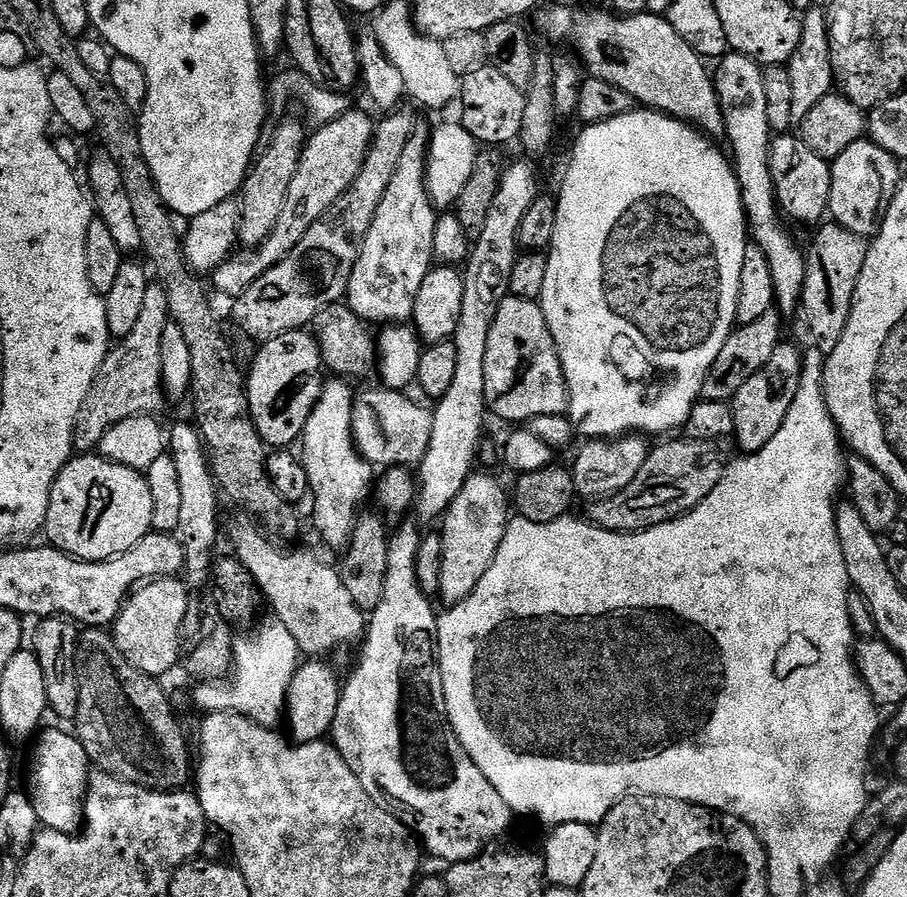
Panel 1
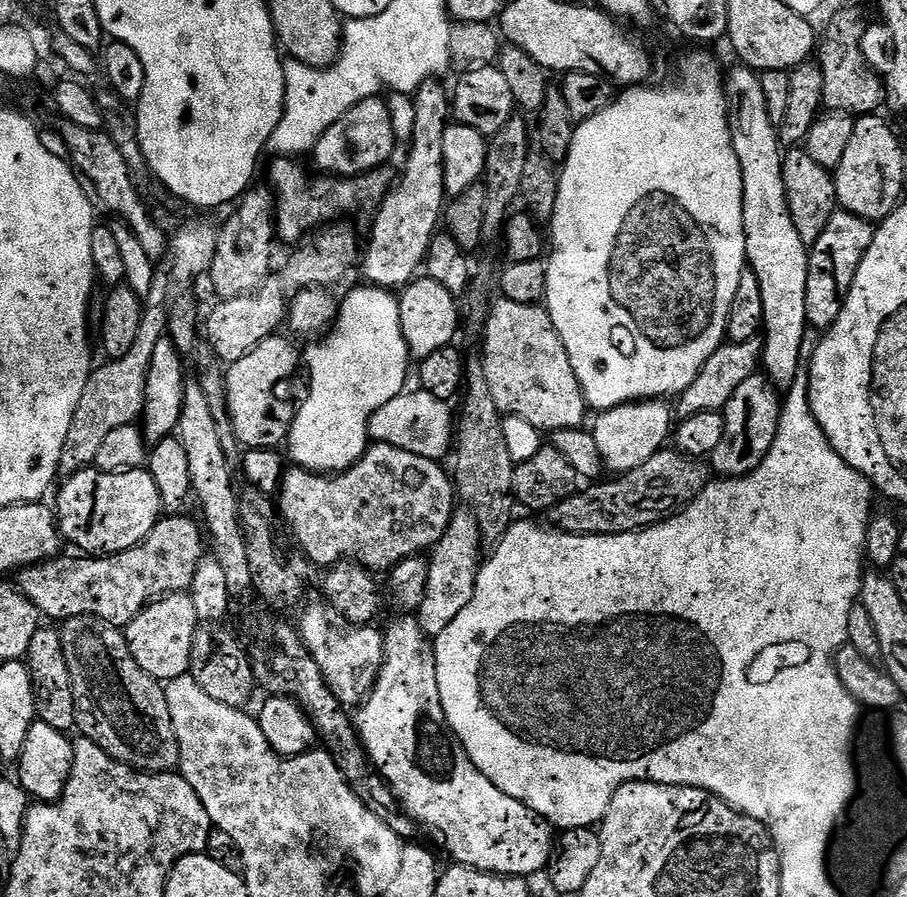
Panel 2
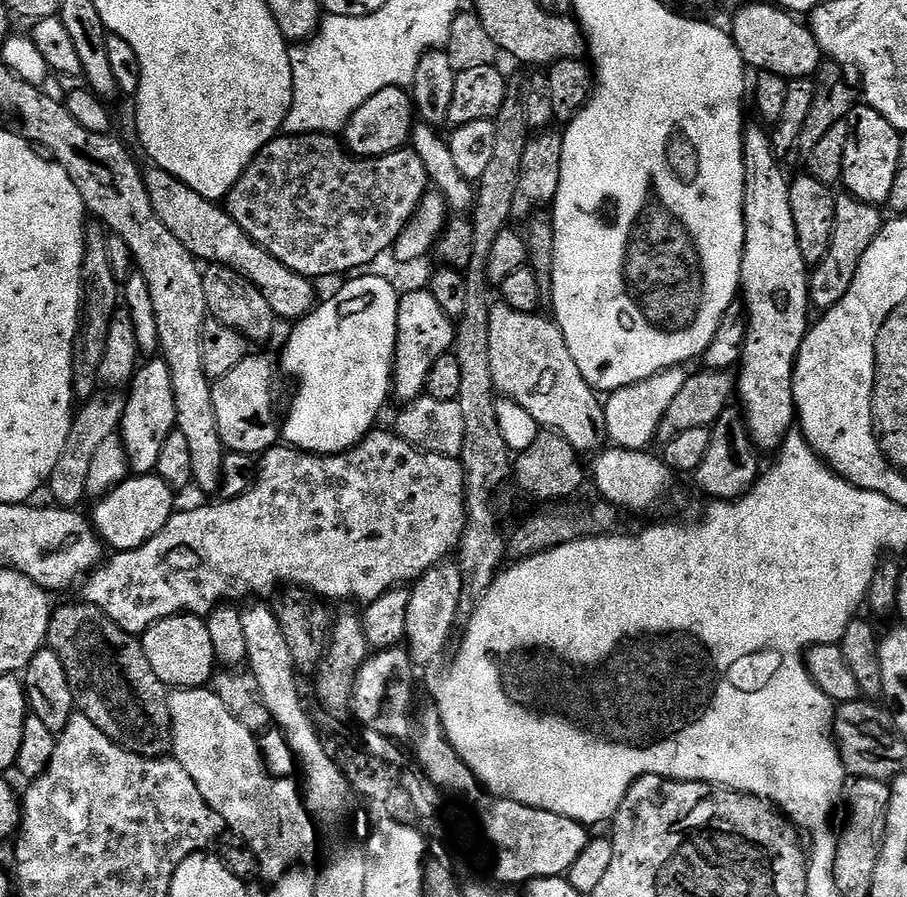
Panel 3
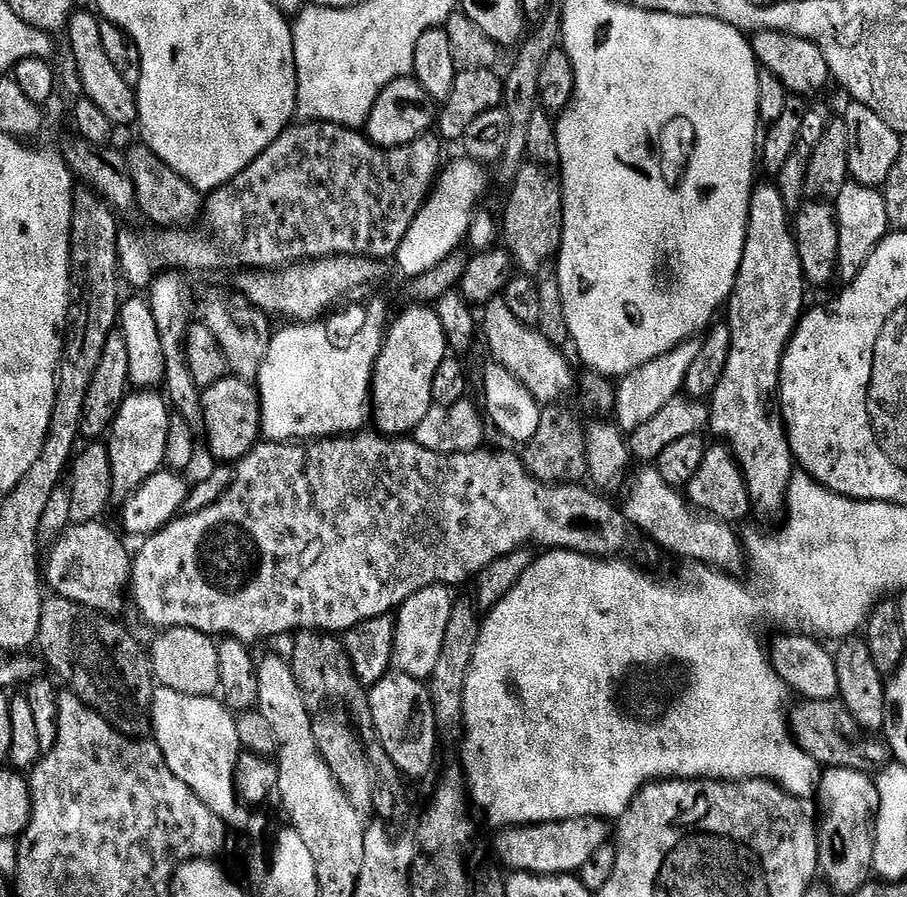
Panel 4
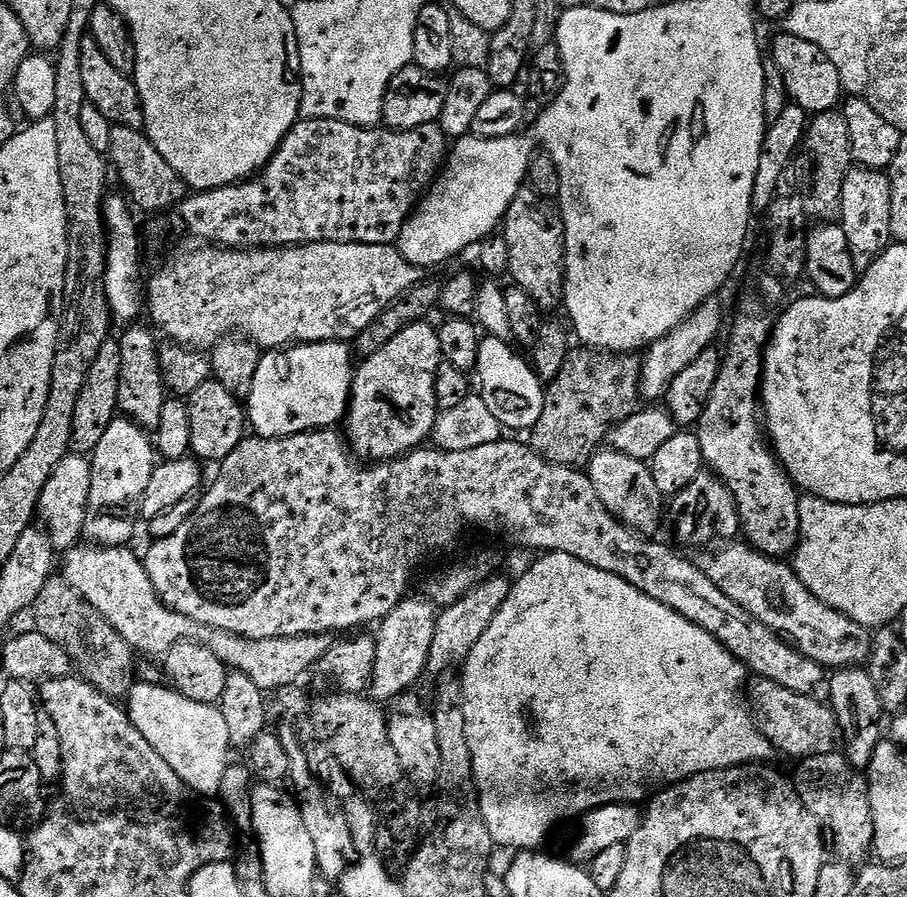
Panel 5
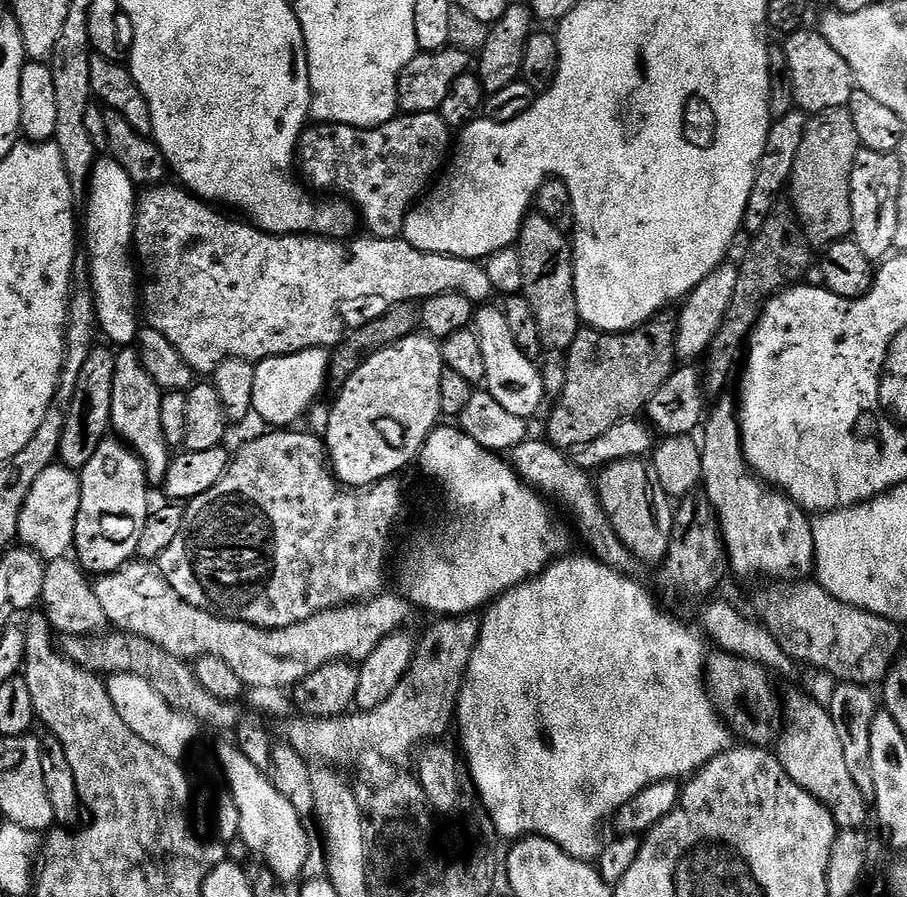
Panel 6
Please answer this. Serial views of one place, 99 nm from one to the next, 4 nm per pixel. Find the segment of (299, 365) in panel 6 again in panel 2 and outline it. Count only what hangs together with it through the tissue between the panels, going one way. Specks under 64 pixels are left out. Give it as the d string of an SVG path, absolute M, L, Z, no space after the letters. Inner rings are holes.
M375 286L356 288L345 300L339 301L340 315L336 323L323 338L317 339L302 356L302 364L308 368L308 397L304 405L299 405L296 417L292 419L292 429L286 441L287 455L292 455L291 463L309 472L321 474L341 474L351 468L364 456L370 447L368 423L370 418L390 398L405 391L408 380L410 357L406 338L402 338L400 302L391 291Z

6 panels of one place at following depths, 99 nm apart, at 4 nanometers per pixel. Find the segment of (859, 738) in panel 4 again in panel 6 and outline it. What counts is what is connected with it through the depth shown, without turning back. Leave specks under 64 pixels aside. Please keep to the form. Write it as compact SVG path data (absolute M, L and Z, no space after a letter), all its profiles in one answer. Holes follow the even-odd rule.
M716 650L713 653L713 656L711 653L707 657L704 665L704 686L712 707L728 725L729 733L748 746L768 748L775 745L778 725L782 720L782 708L778 703L778 692L776 696L772 689L768 669L728 652Z

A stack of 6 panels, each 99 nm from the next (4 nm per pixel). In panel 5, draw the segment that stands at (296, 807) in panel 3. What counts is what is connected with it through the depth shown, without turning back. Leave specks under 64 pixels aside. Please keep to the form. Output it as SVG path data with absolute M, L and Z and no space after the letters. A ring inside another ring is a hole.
M136 682L126 697L126 711L134 726L138 726L138 734L142 734L158 754L162 754L166 766L182 778L186 787L193 793L204 788L200 795L204 798L219 797L219 783L230 763L228 752L231 753L233 747L226 718L217 705L194 702L163 683Z

